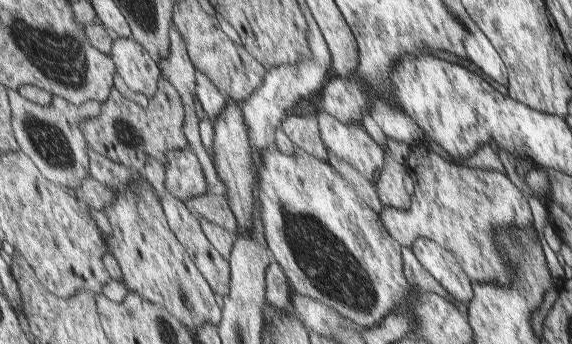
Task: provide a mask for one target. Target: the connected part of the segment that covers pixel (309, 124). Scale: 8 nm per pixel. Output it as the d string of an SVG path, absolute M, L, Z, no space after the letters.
M287 115L281 123L281 128L295 147L303 149L318 159L328 160L325 145L320 137L316 116Z

